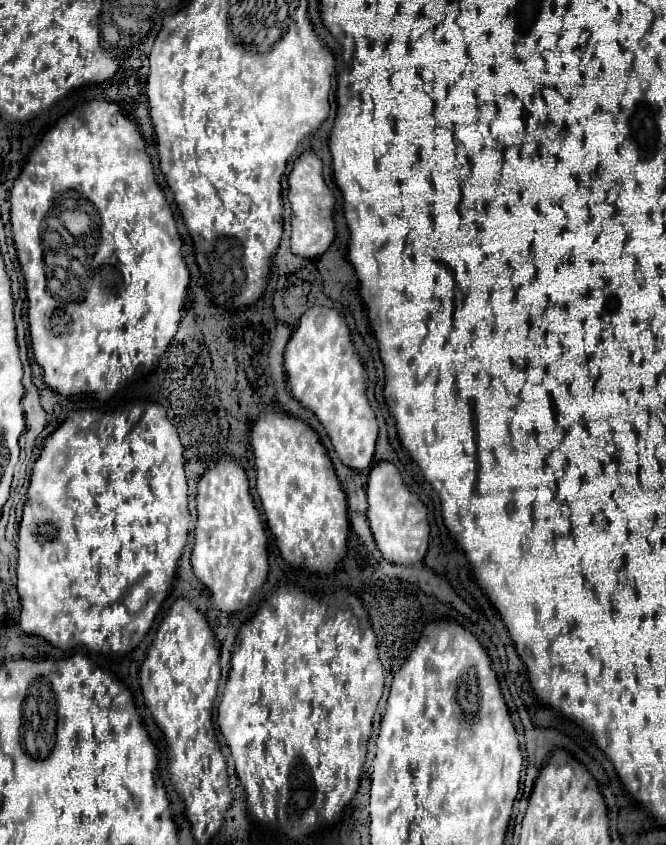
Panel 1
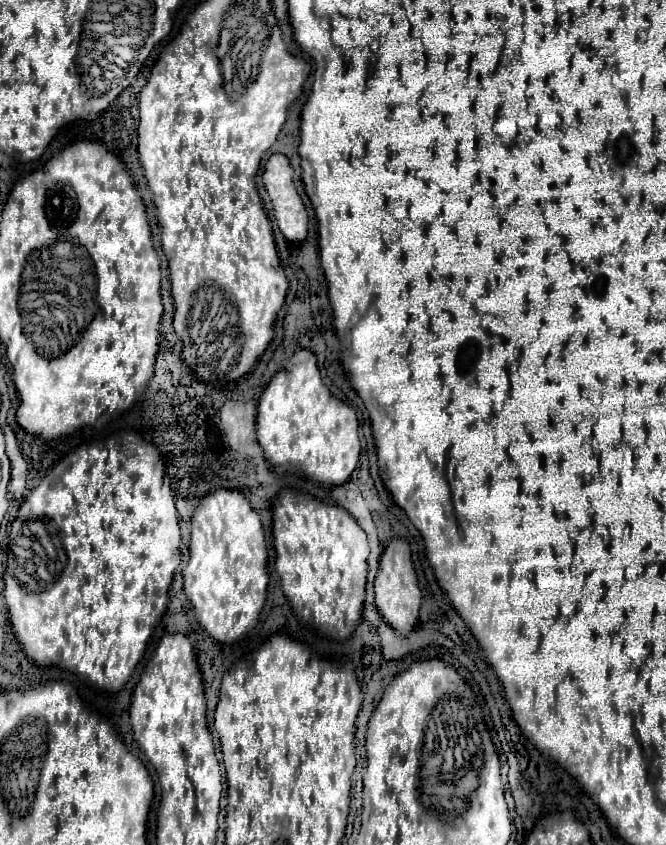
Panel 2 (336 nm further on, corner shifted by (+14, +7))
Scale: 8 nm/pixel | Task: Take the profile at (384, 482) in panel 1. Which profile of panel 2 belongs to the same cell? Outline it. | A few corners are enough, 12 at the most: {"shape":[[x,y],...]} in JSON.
{"shape":[[403,538],[379,556],[375,604],[401,634],[419,620],[421,590]]}

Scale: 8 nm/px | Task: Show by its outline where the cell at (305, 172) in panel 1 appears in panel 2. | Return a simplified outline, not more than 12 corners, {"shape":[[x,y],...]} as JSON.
{"shape":[[271,154],[263,182],[281,234],[307,238],[307,210],[285,154]]}

